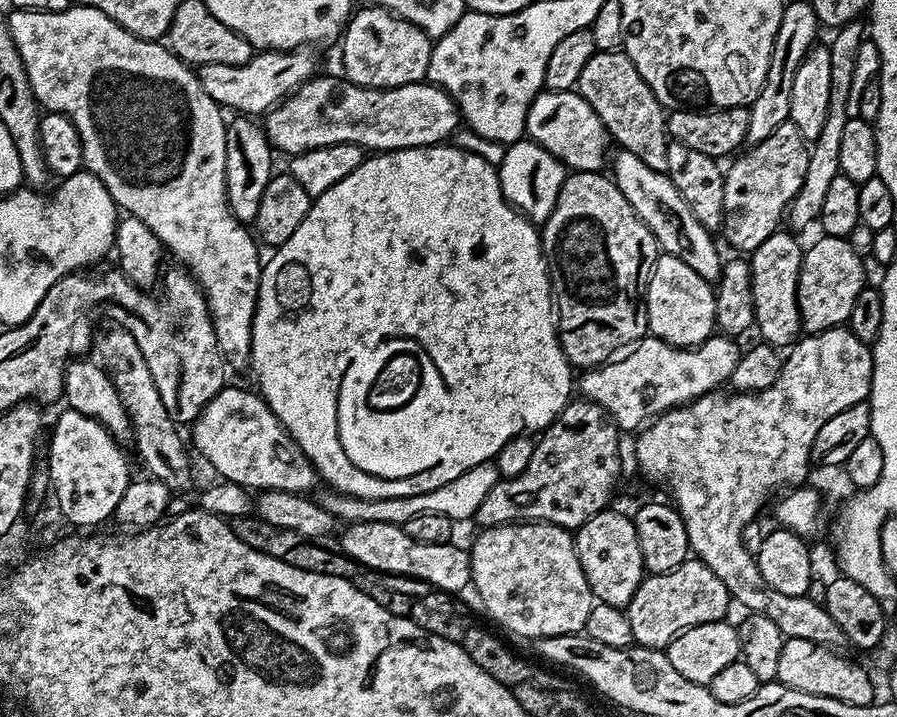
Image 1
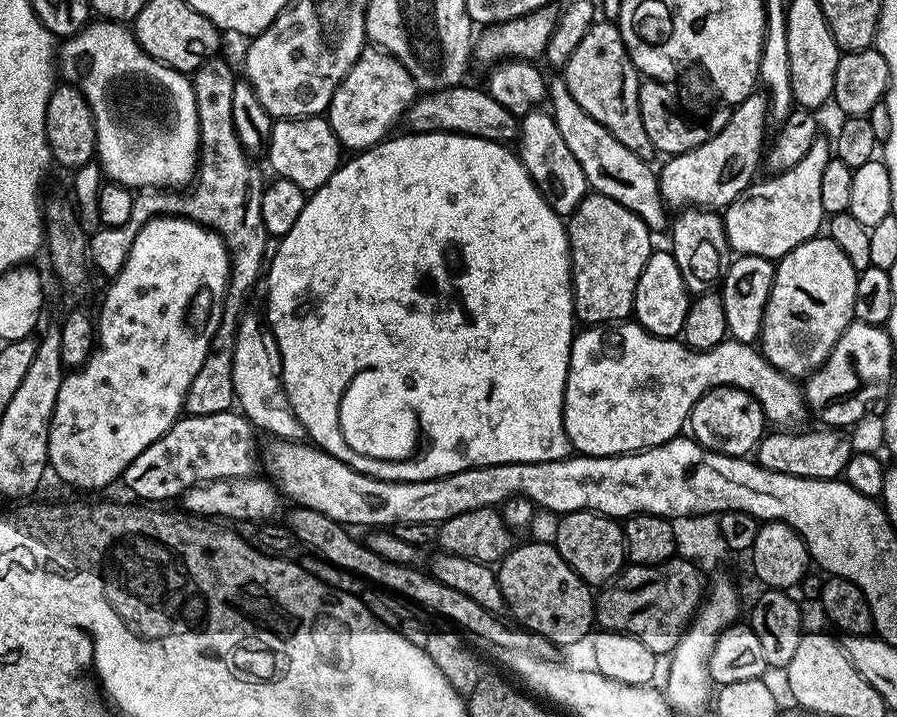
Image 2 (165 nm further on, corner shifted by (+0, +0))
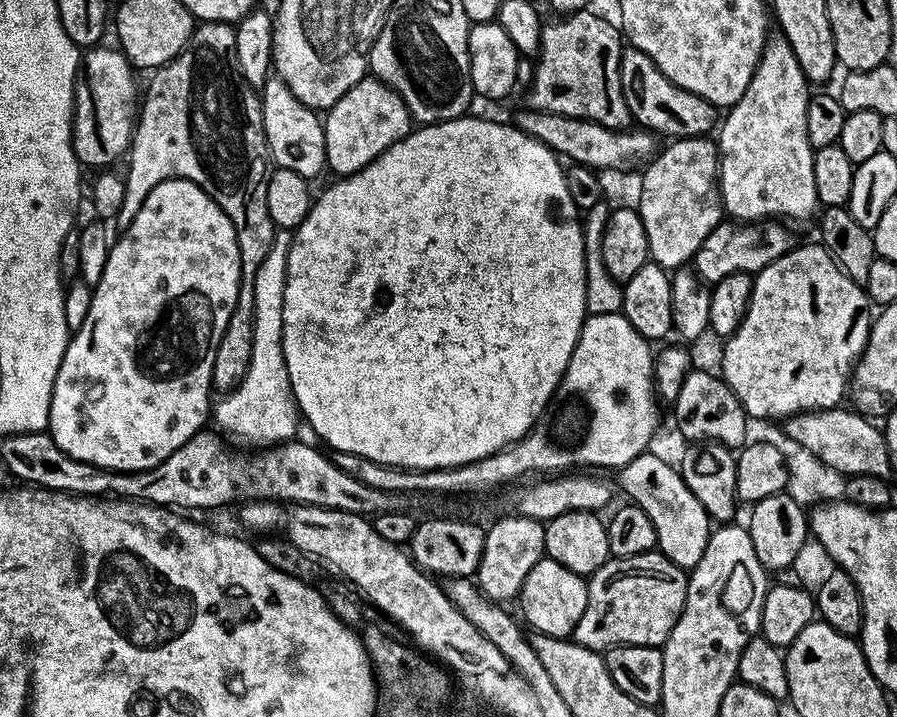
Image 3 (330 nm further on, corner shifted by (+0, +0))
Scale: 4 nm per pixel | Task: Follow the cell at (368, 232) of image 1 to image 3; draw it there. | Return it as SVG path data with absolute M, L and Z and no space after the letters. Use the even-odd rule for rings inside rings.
M473 114L459 116L456 120L447 120L441 124L425 124L408 133L404 139L394 142L374 162L362 170L337 179L324 193L317 195L312 202L306 218L292 232L292 245L286 258L286 282L282 294L282 350L288 371L288 385L292 387L292 398L296 402L299 415L308 419L308 424L329 444L329 449L337 452L358 454L370 458L379 464L389 464L395 468L457 468L470 462L478 462L490 454L508 448L536 425L536 420L548 407L548 402L560 386L566 366L576 349L580 331L586 319L584 303L586 302L586 282L584 281L583 230L578 219L578 209L570 198L568 174L561 157L549 150L538 138L526 134L515 123L499 124L496 120L479 120Z

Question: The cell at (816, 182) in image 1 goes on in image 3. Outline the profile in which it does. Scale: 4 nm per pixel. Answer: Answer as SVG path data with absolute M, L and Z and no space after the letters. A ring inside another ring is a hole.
M775 219L763 222L721 222L702 242L694 257L694 271L705 284L717 284L726 274L746 272L755 274L770 262L794 247L792 236L783 228L783 223ZM728 223L728 224L727 224ZM781 224L781 225L780 225Z

